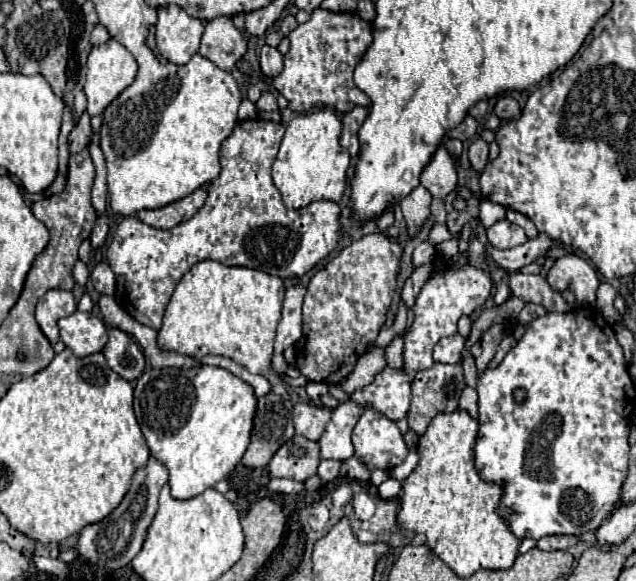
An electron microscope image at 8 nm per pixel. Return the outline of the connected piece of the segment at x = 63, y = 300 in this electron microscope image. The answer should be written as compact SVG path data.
M49 290L37 302L37 324L51 344L59 342L57 320L63 316L71 316L75 310L77 310L77 304L73 300L73 292L67 292L67 290Z

